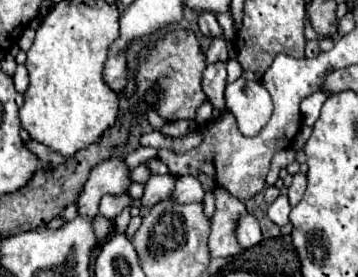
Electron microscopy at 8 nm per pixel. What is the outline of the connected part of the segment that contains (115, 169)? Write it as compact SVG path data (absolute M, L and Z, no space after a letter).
M112 157L112 159L98 163L90 171L88 181L84 183L82 191L78 193L78 199L76 199L78 215L80 217L98 215L98 203L100 203L102 195L106 195L106 193L120 195L120 193L128 191L130 183L132 181L128 177L122 157Z

